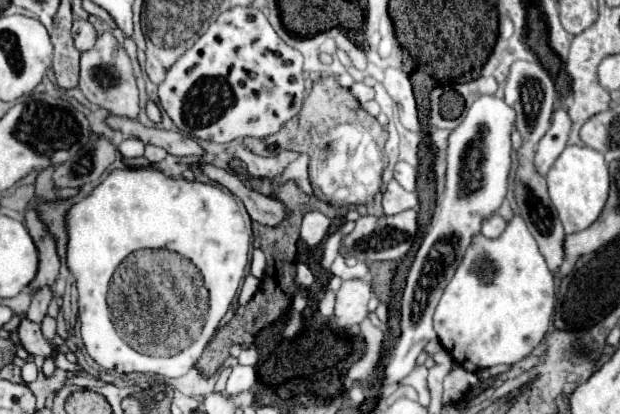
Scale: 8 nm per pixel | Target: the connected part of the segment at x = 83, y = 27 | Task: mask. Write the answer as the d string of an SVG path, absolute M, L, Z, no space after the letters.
M77 19L73 23L73 39L75 39L75 47L79 51L87 51L87 49L91 49L95 45L97 31L87 19Z

